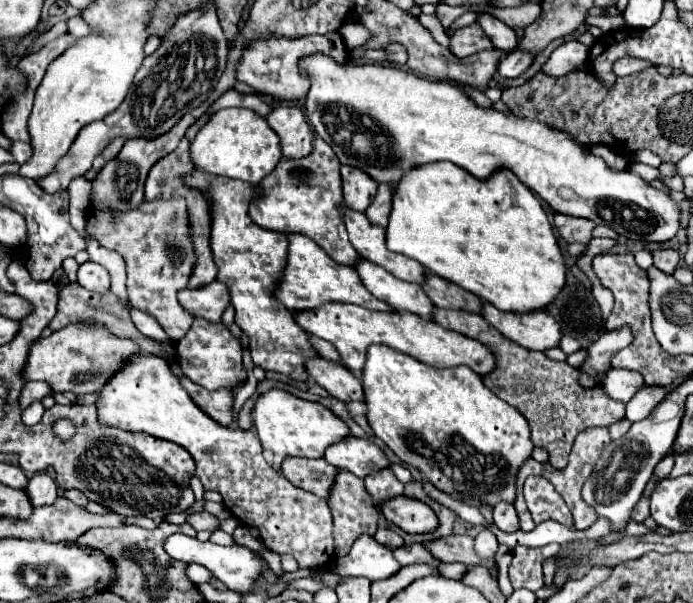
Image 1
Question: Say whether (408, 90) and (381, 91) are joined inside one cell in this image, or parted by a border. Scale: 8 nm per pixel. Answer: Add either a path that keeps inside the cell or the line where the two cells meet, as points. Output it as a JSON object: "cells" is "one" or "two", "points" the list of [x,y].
{"cells":"one","points":[[397,99]]}

